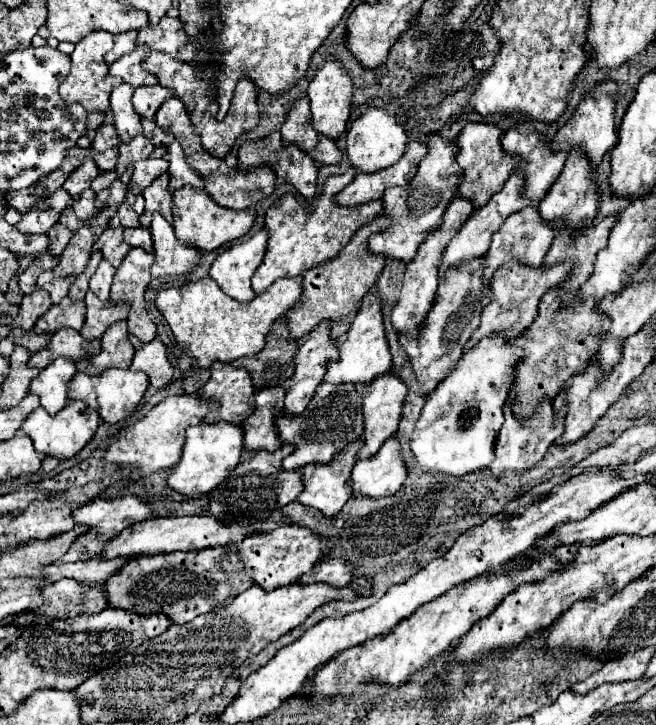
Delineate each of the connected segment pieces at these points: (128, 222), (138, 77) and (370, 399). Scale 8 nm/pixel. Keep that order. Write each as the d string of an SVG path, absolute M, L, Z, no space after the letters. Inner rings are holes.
M138 196L138 200L134 204L122 204L116 212L116 216L110 220L110 226L122 226L122 228L138 228L140 222L140 214L144 212L144 198Z
M138 46L134 52L130 52L128 56L124 56L122 60L116 60L112 66L110 66L110 76L116 76L116 78L122 78L124 82L132 84L134 88L140 88L140 86L154 86L158 84L156 76L152 76L150 72L142 70L142 62L146 58L148 50L142 46Z
M380 374L366 386L358 386L364 392L364 448L358 458L370 458L380 450L380 446L398 430L398 422L402 418L402 406L408 394L406 384L398 374Z

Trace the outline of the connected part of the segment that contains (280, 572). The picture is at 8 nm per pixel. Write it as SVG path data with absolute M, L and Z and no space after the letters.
M282 526L260 536L248 536L238 544L226 544L226 546L216 546L196 552L174 552L168 556L140 556L136 560L130 560L116 576L106 580L104 588L112 608L132 610L144 616L166 614L176 624L186 624L194 620L198 614L212 612L218 604L242 594L254 584L262 586L264 590L272 590L296 582L302 574L308 574L320 562L324 552L328 552L328 540L324 540L324 536L312 532L310 528Z

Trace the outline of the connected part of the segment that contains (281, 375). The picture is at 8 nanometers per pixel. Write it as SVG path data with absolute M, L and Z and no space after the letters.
M282 316L274 322L272 330L268 332L264 350L248 358L238 358L232 362L232 366L248 370L256 388L284 384L284 380L292 376L296 344L298 340L292 340L288 336L288 318Z

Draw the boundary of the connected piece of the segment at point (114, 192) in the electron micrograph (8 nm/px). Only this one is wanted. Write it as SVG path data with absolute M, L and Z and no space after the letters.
M116 180L116 182L106 190L106 193L108 193L106 205L122 204L122 202L126 200L126 186L124 186L120 180Z

